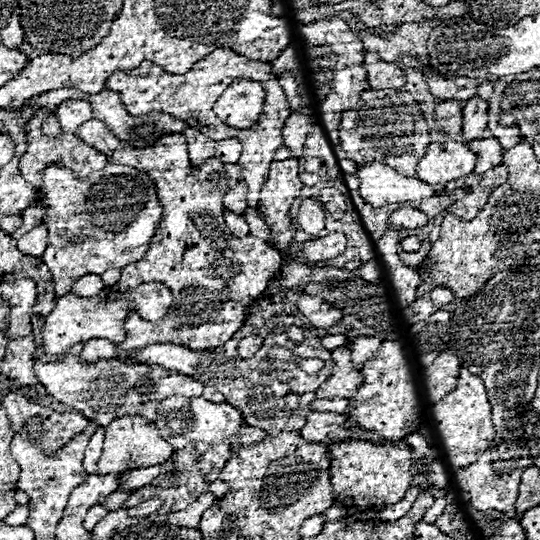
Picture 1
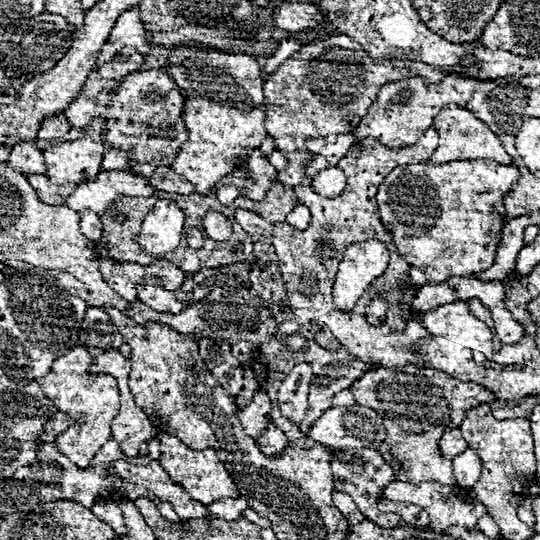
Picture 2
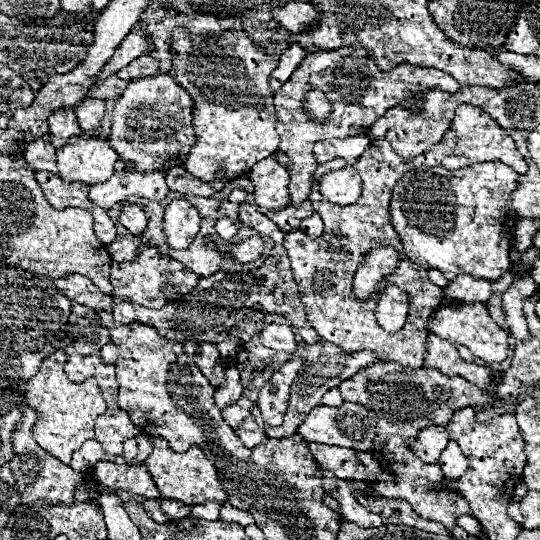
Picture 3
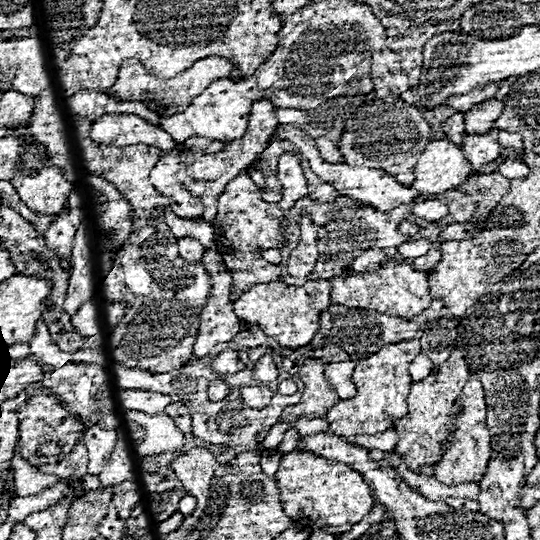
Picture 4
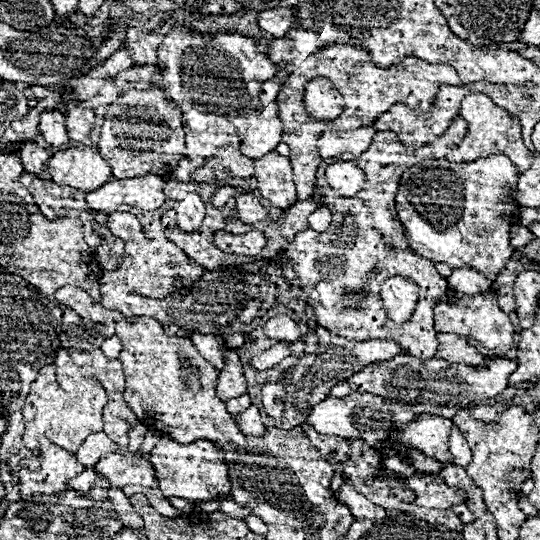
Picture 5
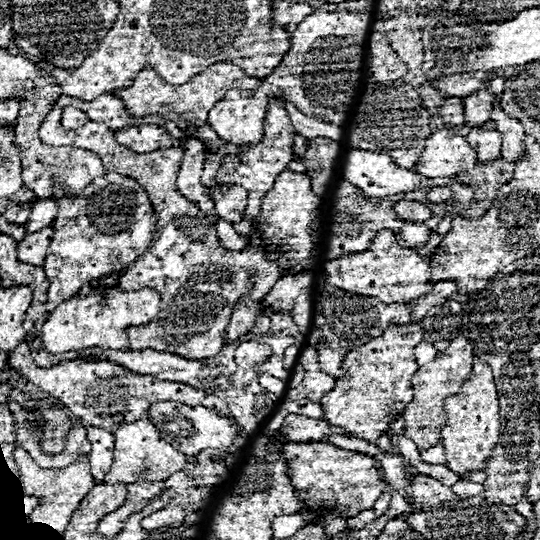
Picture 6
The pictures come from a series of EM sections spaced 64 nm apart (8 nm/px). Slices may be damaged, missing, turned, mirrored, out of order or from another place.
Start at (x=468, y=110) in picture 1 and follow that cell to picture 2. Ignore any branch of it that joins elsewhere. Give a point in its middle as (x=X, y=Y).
(x=51, y=129)

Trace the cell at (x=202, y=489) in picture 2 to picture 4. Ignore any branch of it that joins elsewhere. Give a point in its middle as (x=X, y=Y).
(x=316, y=494)

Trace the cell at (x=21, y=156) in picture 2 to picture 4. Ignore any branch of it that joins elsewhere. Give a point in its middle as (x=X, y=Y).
(x=480, y=150)

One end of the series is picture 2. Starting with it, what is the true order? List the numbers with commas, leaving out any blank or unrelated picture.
2, 3, 5, 1, 6, 4

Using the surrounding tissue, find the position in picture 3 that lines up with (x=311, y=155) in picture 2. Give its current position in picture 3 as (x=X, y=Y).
(x=326, y=158)

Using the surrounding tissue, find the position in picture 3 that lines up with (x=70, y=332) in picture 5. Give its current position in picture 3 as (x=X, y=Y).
(x=76, y=323)

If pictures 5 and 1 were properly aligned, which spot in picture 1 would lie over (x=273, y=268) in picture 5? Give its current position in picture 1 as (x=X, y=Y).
(x=286, y=272)

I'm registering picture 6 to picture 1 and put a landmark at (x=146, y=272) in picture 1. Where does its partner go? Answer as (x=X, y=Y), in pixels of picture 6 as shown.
(x=140, y=278)

